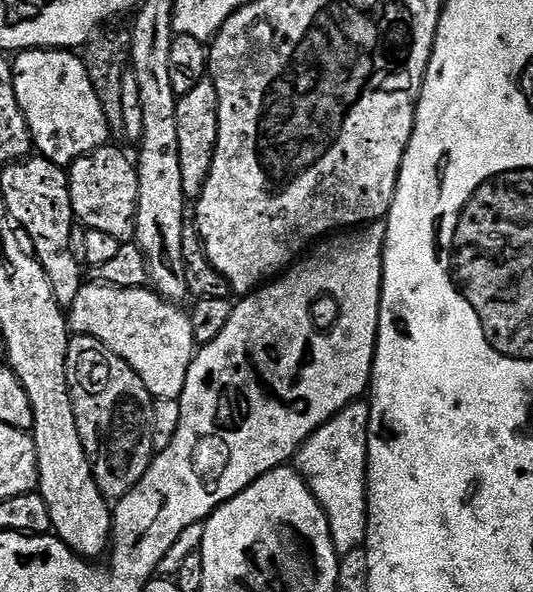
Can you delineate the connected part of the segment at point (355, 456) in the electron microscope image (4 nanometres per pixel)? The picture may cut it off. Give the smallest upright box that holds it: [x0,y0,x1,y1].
[293,401,371,556]

